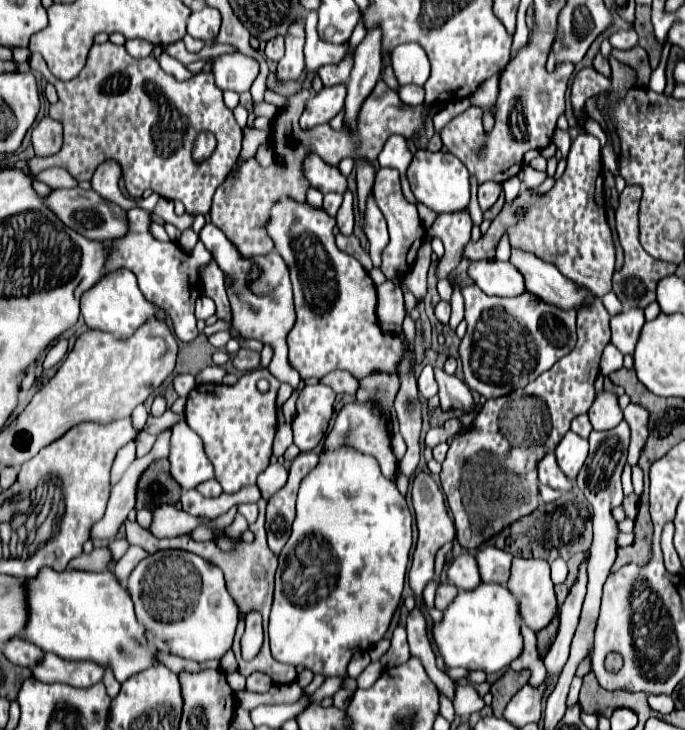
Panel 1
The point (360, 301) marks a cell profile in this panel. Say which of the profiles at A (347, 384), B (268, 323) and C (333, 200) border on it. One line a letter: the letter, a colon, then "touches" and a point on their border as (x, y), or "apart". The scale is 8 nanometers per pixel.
A: touches (344, 370)
B: touches (294, 312)
C: touches (327, 213)

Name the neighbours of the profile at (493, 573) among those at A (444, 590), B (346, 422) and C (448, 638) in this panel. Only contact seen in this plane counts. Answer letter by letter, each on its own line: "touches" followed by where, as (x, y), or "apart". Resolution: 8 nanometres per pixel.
A: apart
B: apart
C: touches (494, 582)

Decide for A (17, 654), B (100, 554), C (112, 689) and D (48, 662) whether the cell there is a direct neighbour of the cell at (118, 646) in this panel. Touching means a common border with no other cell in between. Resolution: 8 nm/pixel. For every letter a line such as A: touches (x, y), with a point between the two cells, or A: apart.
A: touches (32, 643)
B: touches (86, 570)
C: touches (113, 673)
D: touches (73, 660)

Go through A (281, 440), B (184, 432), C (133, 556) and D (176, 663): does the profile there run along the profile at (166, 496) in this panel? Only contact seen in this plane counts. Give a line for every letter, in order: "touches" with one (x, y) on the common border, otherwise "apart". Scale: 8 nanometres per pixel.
A: apart
B: touches (171, 475)
C: apart
D: apart

